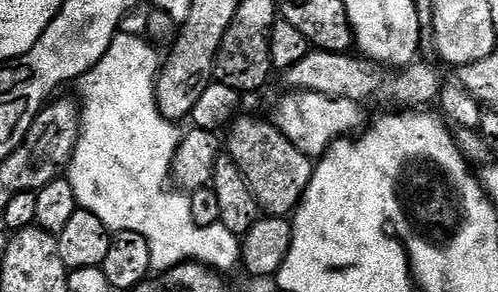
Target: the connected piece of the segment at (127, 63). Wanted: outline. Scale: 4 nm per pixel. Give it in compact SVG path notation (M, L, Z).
M141 33L138 34L115 34L112 44L108 44L108 52L104 52L101 60L76 83L80 117L78 143L68 171L72 192L76 192L79 207L92 212L92 216L100 216L111 231L140 232L140 236L148 240L148 248L152 248L152 267L155 271L165 272L182 262L198 262L215 272L227 272L239 265L242 256L239 235L228 232L228 228L220 224L196 224L196 220L192 220L190 194L172 188L170 169L180 141L180 130L162 115L156 100L159 51Z

